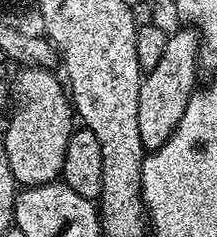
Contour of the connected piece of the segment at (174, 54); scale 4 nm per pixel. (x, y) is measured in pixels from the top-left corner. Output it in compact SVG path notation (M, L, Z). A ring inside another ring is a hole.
M181 27L169 34L160 61L142 78L140 87L140 143L148 151L164 147L176 131L180 119L184 119L184 107L188 107L190 96L196 92L194 80L200 69L200 34L193 27Z

